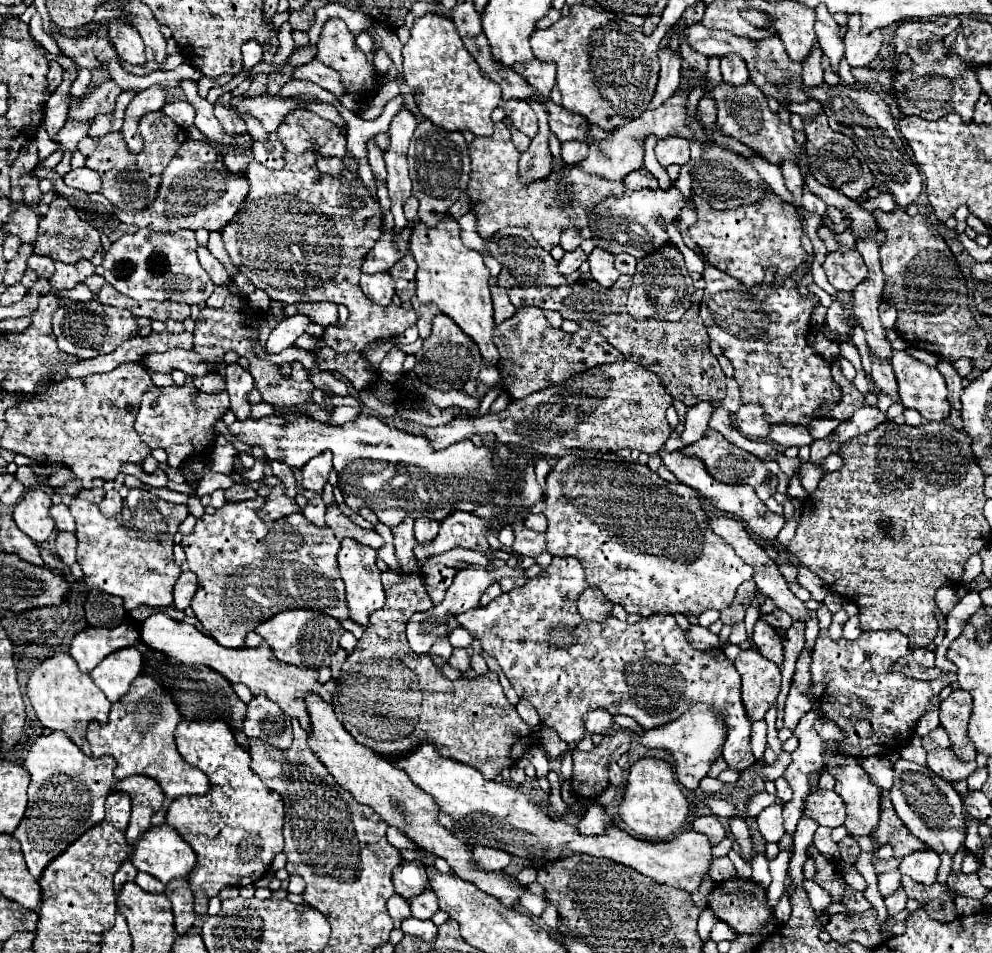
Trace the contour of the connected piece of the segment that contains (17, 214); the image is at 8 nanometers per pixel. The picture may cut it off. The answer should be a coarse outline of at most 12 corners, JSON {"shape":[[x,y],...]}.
{"shape":[[14,204],[2,230],[36,240],[38,214],[24,204]]}

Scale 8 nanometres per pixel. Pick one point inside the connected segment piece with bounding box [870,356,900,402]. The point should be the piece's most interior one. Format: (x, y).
(882, 373)

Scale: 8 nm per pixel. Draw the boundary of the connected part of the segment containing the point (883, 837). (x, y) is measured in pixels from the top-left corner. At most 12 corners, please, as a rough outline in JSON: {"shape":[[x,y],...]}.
{"shape":[[890,790],[882,792],[876,848],[890,844],[892,858],[874,860],[876,872],[898,870],[902,858],[926,850],[896,816]]}

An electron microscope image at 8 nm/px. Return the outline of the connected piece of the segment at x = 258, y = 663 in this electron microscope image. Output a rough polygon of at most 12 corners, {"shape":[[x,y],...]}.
{"shape":[[162,612],[142,642],[264,692],[310,728],[304,696],[332,702],[336,682],[280,662],[266,646],[224,648]]}

